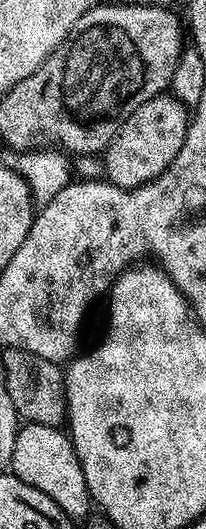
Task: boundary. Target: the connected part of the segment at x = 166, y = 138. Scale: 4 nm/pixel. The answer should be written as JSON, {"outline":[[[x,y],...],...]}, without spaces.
{"outline":[[[171,94],[155,96],[138,106],[108,151],[103,153],[102,172],[108,183],[119,188],[137,188],[158,178],[158,174],[178,158],[178,150],[182,150],[182,142],[186,142],[189,119],[189,109]]]}

